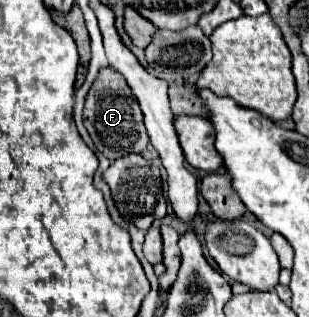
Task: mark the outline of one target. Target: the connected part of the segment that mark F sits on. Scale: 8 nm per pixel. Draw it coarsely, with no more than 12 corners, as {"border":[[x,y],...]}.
{"border":[[100,70],[84,126],[114,162],[142,154],[148,132],[126,80]]}

